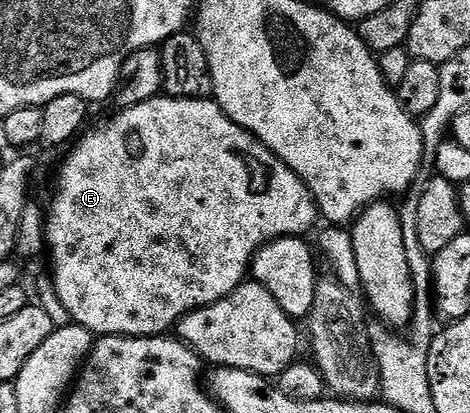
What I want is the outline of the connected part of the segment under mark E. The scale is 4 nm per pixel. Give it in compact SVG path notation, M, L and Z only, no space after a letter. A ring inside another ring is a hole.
M162 94L151 102L139 102L139 106L122 108L116 114L118 116L111 117L106 124L98 128L90 127L68 149L69 157L61 164L57 193L53 201L48 201L45 218L45 243L47 256L53 259L53 288L57 291L57 300L65 307L72 323L82 324L98 337L166 335L176 329L188 312L219 302L240 284L246 283L253 267L253 256L265 244L284 236L304 237L305 231L319 220L317 204L299 174L288 168L274 152L267 150L263 142L243 130L243 126L231 122L216 100L177 100L174 96Z

